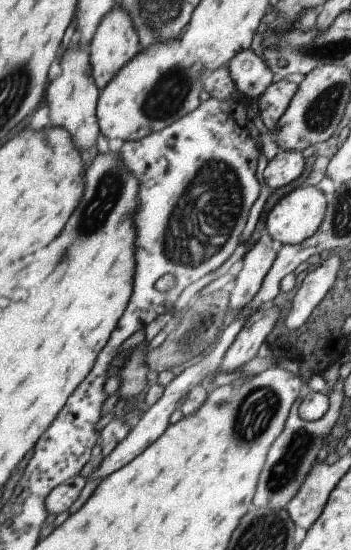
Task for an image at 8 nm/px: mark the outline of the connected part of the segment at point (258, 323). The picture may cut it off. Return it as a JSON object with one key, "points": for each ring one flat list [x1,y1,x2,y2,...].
{"points":[[265,304,250,313,244,320,238,334,226,349,219,370,222,373,237,372,237,368,255,357,264,338,270,334,278,320,278,307]]}

